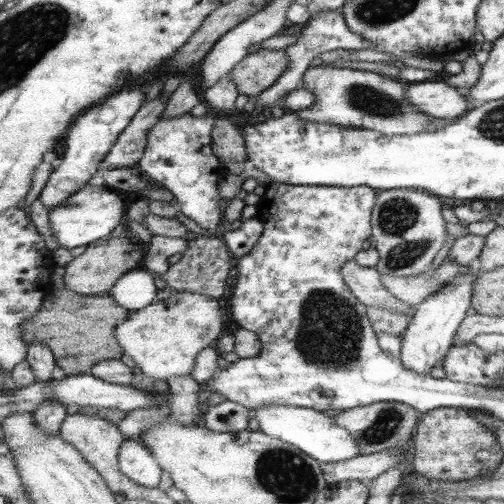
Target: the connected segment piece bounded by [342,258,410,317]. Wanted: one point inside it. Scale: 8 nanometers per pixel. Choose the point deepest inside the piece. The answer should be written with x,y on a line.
366,283

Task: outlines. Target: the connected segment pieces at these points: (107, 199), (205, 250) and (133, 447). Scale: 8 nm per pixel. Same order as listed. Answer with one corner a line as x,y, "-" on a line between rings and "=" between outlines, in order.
85,186
50,210
50,223
53,234
63,248
77,248
111,237
127,210
125,200
115,190
103,186
=
198,235
188,240
188,249
181,259
170,265
170,269
165,274
165,284
174,290
206,294
219,300
227,290
229,269
235,268
237,259
224,243
222,235
217,237
=
133,437
126,439
126,442
123,443
120,450
119,462
122,471
137,482
137,484
154,489
162,483
164,468
159,464
158,457
139,438

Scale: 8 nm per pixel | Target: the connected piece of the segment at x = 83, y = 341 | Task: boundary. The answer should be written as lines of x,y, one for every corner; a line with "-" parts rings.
69,289
54,292
47,297
39,313
22,324
22,339
29,345
39,342
48,346
55,355
62,375
91,374
94,366
107,359
119,359
125,353
117,339
116,330
119,324
129,320
131,313
123,308
110,294
85,296

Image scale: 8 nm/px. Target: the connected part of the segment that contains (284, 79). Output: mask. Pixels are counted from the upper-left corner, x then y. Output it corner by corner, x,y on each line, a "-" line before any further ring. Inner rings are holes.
329,9
318,13
313,13
307,20
308,23
301,31
295,44
285,49
287,57
291,58
291,66
287,68
287,72
279,78
279,82
269,88
265,93
259,94
259,107
271,108
277,105
281,99
285,99
292,91
303,89
303,78
307,70
313,64
315,58
319,58
324,52
331,52
332,50
346,49
349,51
357,50
378,50
379,44
373,41
365,41
361,34
355,34
345,20
342,9

